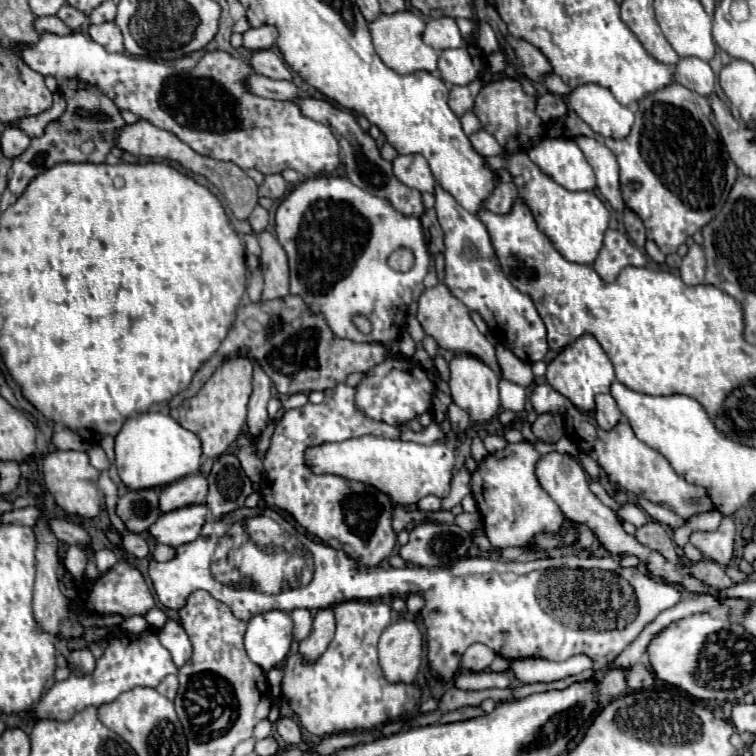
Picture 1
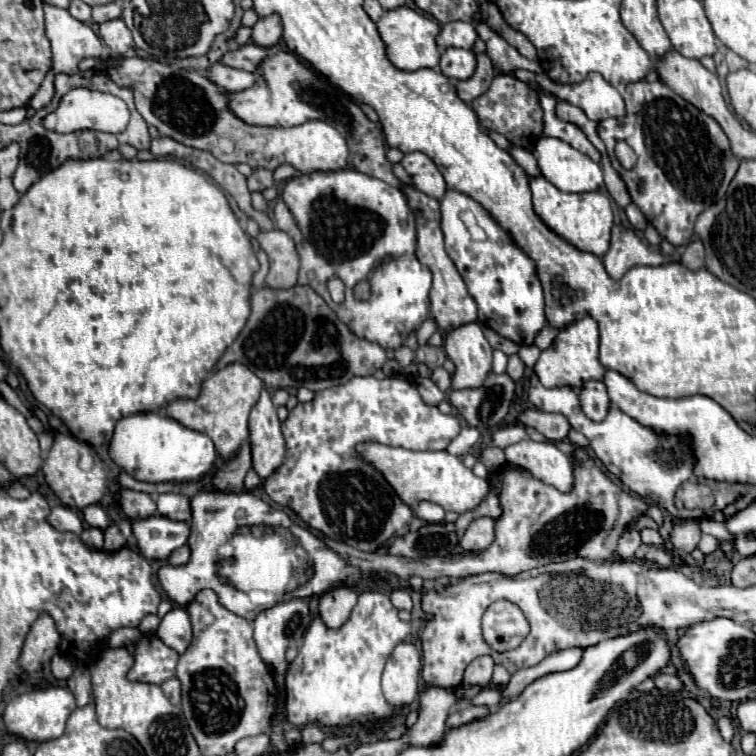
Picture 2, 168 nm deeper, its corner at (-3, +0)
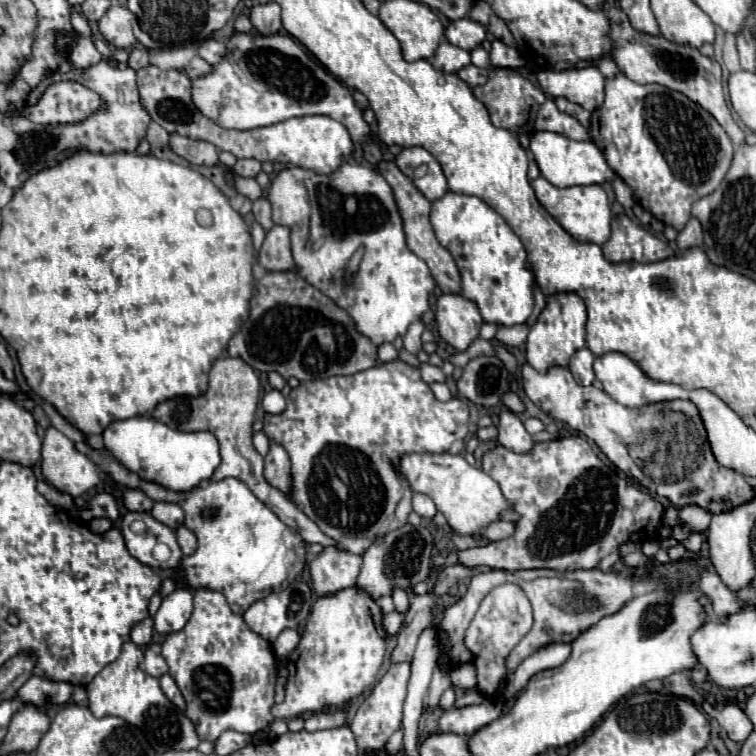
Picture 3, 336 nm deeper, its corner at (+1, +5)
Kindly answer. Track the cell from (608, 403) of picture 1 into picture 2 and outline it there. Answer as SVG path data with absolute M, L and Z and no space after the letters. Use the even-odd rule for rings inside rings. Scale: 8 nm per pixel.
M589 380L579 388L579 398L581 398L581 408L587 418L599 422L607 416L609 412L609 396L607 388L603 382Z

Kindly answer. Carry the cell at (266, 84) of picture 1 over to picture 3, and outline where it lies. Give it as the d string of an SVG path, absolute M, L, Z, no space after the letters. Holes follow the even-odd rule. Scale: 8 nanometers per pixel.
M199 55L191 59L191 63L185 67L185 73L191 77L191 79L199 79L203 75L209 75L213 71L213 65L207 63L205 59L201 59Z

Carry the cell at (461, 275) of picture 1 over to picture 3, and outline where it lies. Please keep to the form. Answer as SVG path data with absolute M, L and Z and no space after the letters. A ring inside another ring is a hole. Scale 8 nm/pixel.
M447 191L443 199L433 203L431 225L439 243L453 255L461 271L461 295L477 305L483 321L495 325L525 323L535 305L535 273L529 267L521 239L505 219L475 195Z

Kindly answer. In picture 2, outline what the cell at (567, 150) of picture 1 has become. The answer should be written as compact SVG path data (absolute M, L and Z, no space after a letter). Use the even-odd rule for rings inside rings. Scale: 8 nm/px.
M539 138L533 156L541 174L561 192L591 192L603 184L601 166L557 138Z

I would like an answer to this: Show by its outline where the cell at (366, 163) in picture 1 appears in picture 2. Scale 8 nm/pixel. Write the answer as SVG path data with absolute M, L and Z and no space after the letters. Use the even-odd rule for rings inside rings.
M291 50L271 52L253 74L255 84L251 88L241 92L225 92L231 114L251 126L297 126L307 120L323 120L345 136L355 170L399 188L391 162L385 158L387 148L383 132L363 114L357 104L353 104L353 100L341 88L335 88L325 76L301 62Z

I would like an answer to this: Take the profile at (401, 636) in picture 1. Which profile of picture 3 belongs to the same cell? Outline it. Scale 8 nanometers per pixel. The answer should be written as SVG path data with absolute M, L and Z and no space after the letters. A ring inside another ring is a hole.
M391 663L389 669L383 673L379 683L373 687L373 691L365 697L365 701L355 711L355 717L351 721L351 731L357 739L359 751L365 749L381 749L387 739L401 727L403 717L403 701L407 695L407 681L409 681L409 663Z

